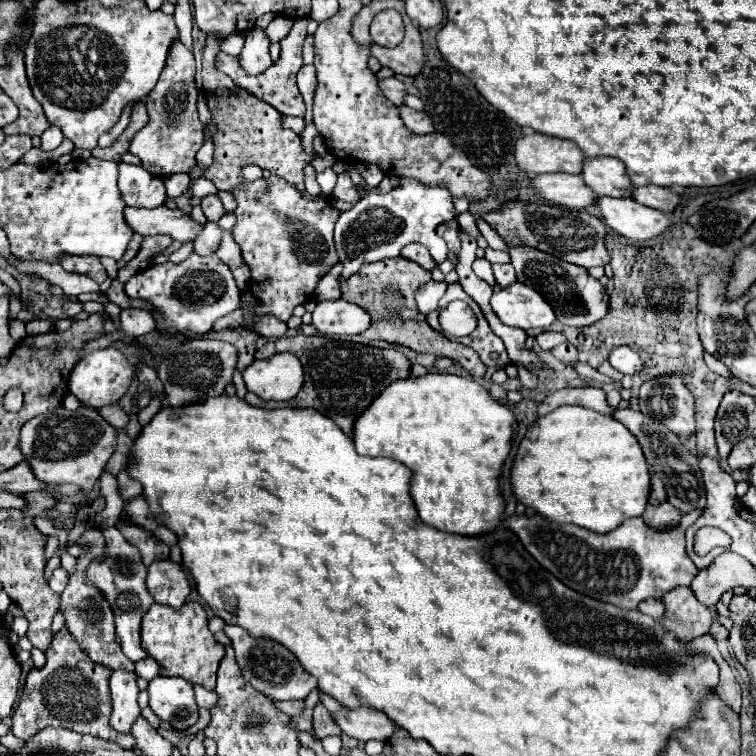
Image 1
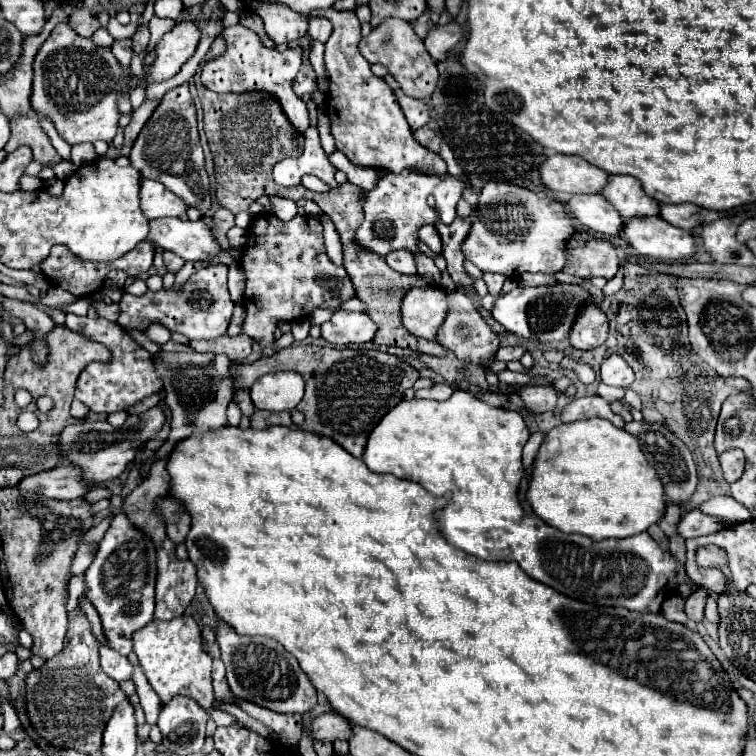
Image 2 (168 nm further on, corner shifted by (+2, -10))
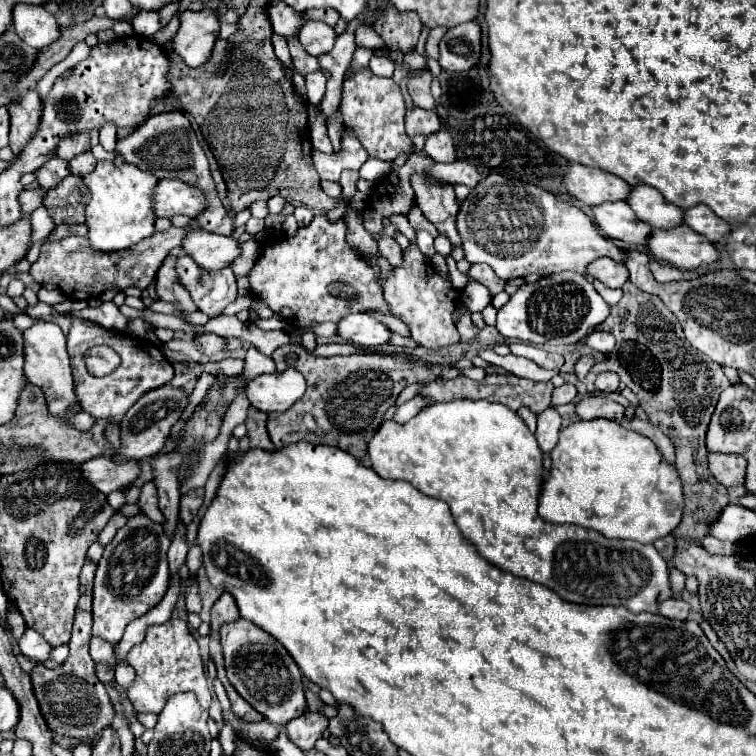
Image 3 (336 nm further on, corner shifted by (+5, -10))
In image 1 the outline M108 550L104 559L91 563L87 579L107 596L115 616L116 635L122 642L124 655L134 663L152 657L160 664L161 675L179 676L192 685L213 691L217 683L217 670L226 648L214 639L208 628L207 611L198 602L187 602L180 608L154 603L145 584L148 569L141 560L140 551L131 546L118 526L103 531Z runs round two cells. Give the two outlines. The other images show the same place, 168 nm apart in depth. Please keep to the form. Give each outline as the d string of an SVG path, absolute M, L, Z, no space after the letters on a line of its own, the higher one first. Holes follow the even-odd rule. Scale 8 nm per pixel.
M118 526L106 528L103 531L107 540L108 550L104 559L91 563L87 571L87 579L107 596L108 603L112 605L115 616L116 635L122 642L121 647L124 655L134 663L149 657L141 644L141 623L144 613L150 609L154 600L149 595L145 584L148 569L141 560L140 551L131 546Z
M187 602L180 608L152 603L141 623L141 644L149 657L160 664L161 675L179 676L192 685L213 691L217 683L217 670L226 648L214 639L208 628L207 611L198 602Z

